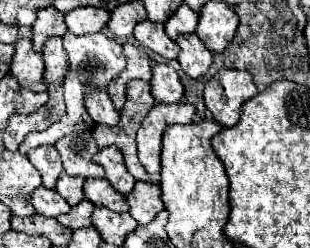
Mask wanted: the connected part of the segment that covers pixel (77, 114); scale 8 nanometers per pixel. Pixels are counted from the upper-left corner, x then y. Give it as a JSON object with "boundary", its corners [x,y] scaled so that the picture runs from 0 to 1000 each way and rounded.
{"boundary":[[[216,129],[203,145],[203,185],[216,202],[223,226],[223,258],[229,282],[210,315],[210,411],[216,411],[216,460],[177,492],[171,508],[158,508],[139,532],[100,532],[61,589],[68,621],[87,621],[94,605],[132,589],[132,581],[177,581],[190,556],[203,556],[210,540],[235,540],[235,532],[274,532],[300,516],[300,484],[287,476],[281,444],[274,444],[274,347],[281,339],[306,339],[313,355],[345,355],[358,323],[371,323],[384,306],[384,290],[403,274],[403,234],[397,234],[397,185],[339,145],[332,129],[313,137],[274,137],[274,145],[242,145],[229,129]]]}

